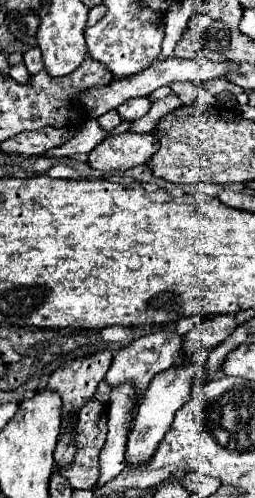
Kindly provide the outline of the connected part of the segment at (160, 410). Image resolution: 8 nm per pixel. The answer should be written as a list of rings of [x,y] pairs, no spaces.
[[[192,363],[192,365],[172,365],[168,371],[162,371],[160,375],[156,375],[156,379],[152,379],[132,419],[132,429],[128,433],[126,443],[126,465],[142,467],[150,463],[160,441],[172,427],[174,413],[190,399],[192,385],[202,377],[204,377],[204,363]]]

